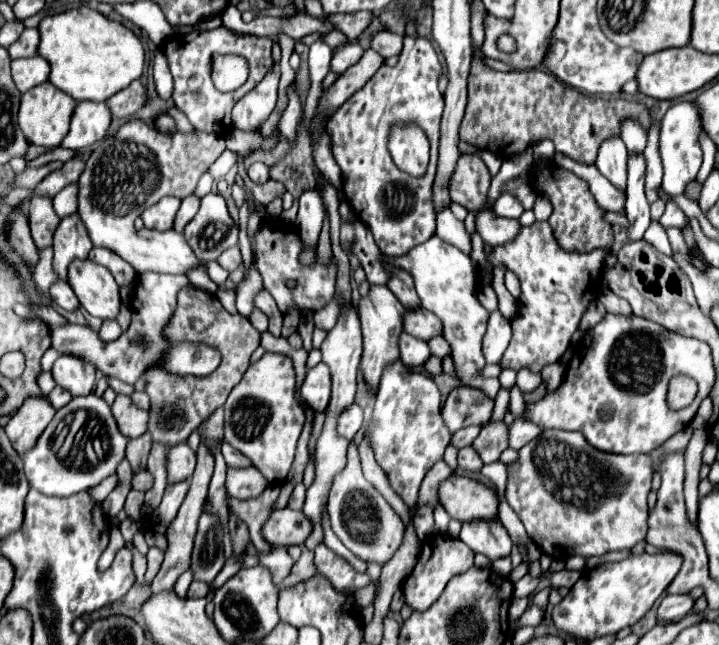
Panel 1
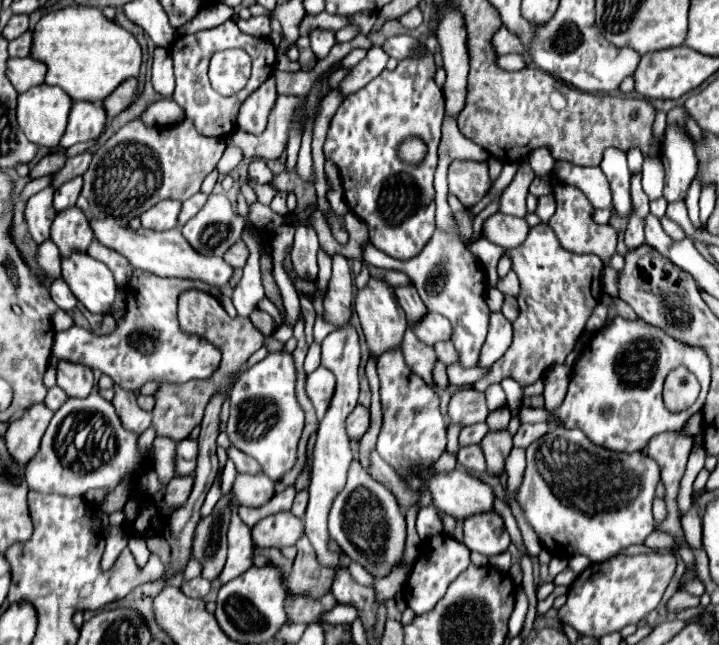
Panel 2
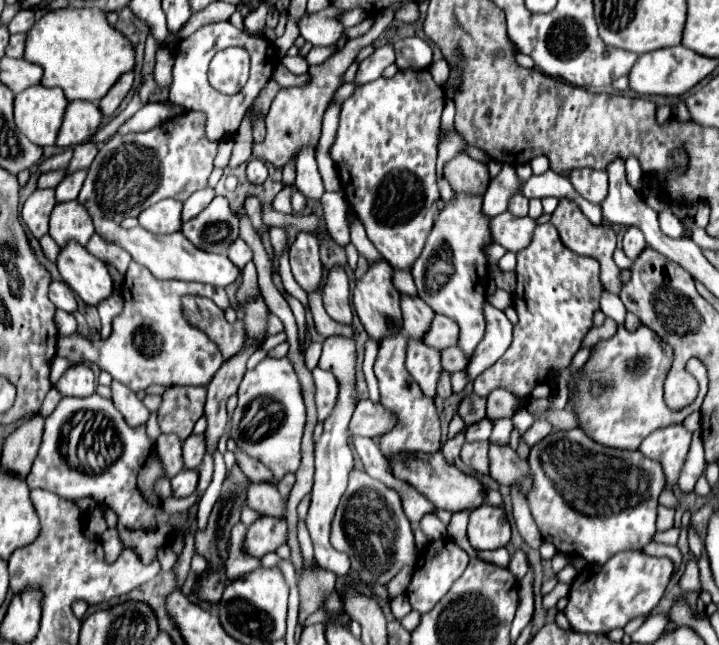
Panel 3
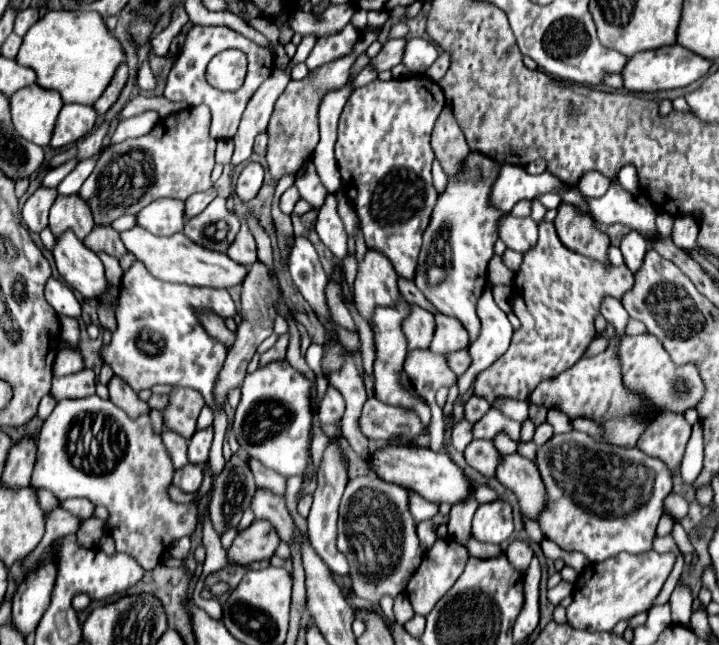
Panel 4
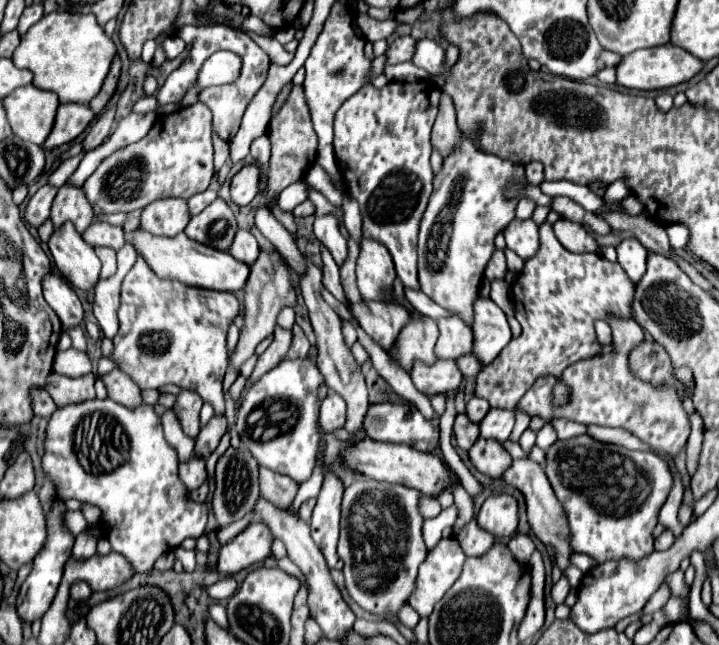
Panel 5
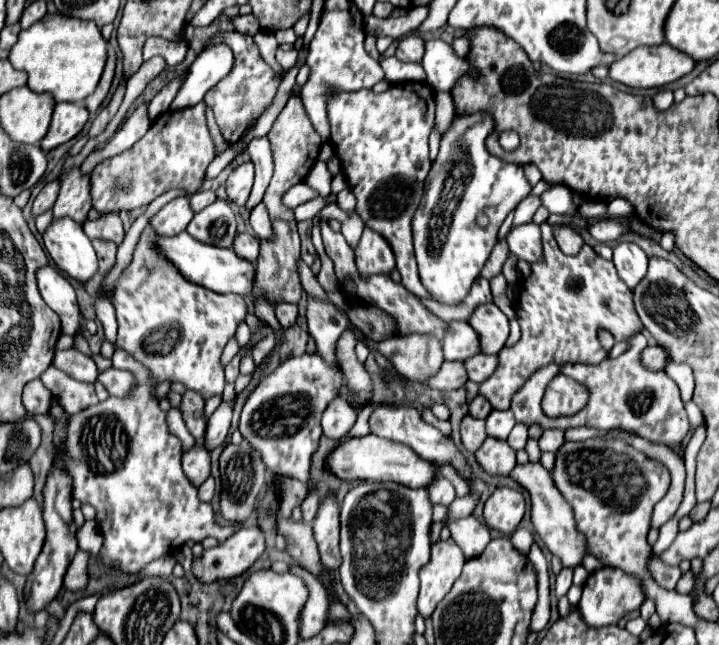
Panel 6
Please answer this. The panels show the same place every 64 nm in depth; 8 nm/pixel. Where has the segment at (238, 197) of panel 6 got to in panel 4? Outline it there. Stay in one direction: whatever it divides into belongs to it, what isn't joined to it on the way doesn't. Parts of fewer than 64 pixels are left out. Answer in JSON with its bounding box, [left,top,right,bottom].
[234,162,264,202]

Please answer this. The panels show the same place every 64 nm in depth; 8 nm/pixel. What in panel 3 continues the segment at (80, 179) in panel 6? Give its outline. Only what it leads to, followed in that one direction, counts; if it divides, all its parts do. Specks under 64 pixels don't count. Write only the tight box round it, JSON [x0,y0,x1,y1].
[50,200,94,246]

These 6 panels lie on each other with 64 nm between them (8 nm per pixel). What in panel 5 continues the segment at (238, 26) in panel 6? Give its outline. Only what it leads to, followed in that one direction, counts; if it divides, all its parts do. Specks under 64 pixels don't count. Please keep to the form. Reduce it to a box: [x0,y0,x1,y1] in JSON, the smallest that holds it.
[240,16,274,36]

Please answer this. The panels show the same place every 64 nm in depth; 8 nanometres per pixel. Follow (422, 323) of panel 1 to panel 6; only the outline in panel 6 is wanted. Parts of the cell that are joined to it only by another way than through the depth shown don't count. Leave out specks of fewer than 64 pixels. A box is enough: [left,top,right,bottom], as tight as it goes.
[442,322,480,360]

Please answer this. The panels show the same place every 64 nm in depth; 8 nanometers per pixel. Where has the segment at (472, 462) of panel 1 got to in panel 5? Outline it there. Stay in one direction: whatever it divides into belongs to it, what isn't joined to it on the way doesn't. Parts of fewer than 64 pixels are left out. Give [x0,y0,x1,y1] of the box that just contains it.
[468,438,512,478]

